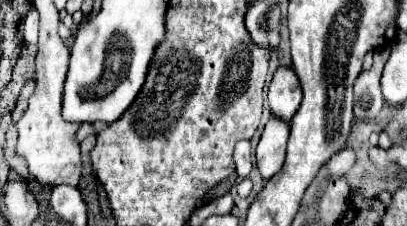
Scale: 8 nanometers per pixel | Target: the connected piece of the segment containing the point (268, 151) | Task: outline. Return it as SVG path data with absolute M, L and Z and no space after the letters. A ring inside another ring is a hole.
M272 116L260 136L256 146L256 164L264 180L272 178L284 164L286 142L290 136L290 124L278 116Z

